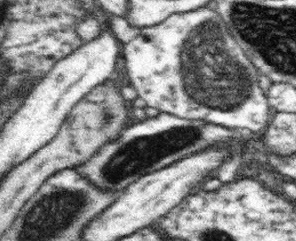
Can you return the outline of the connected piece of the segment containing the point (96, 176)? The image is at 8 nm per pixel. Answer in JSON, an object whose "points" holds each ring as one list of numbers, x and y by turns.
{"points":[[163,112,156,117,147,117,140,121,131,120,126,129,127,133,123,133,123,137,115,141,115,145,111,143,103,145,94,157,85,161,83,165,75,167,75,171,87,177,87,180,95,184,97,188,121,191,142,175,163,169,186,156,187,153,199,152,199,149,210,148,211,145,225,144,230,145,231,158,219,165,217,179,223,183,235,181,235,171,241,165,242,147,245,145,245,139,239,132,221,127,221,125,206,123,206,121,183,120]]}

